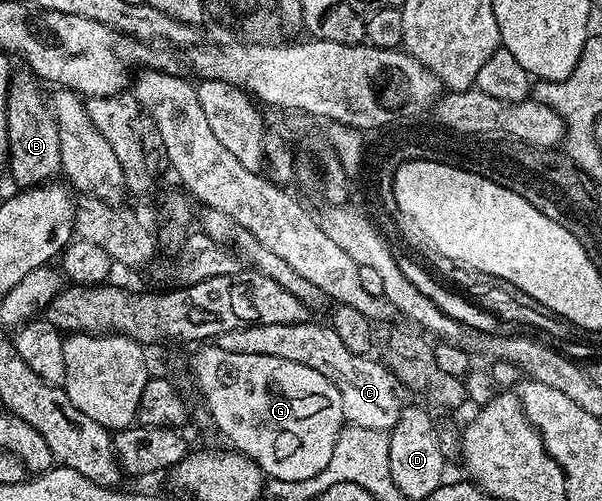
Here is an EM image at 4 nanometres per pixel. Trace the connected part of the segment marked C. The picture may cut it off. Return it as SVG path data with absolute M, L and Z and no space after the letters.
M307 322L305 324L281 324L273 326L260 326L259 324L249 324L236 330L228 330L216 338L219 348L230 350L232 354L264 354L272 358L288 358L288 362L300 362L300 366L309 366L310 369L324 374L340 390L340 402L342 403L343 417L350 424L364 426L368 430L380 430L389 433L391 428L396 426L404 407L404 401L398 397L400 393L399 385L394 376L387 370L385 364L370 356L361 356L352 354L344 342L340 342L340 337L336 330L327 326L325 323L314 324Z

